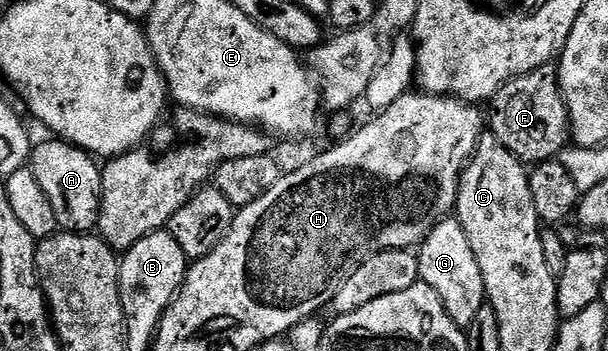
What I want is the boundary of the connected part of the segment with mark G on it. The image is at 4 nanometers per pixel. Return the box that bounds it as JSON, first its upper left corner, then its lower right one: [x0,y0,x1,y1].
[417,219,487,328]

